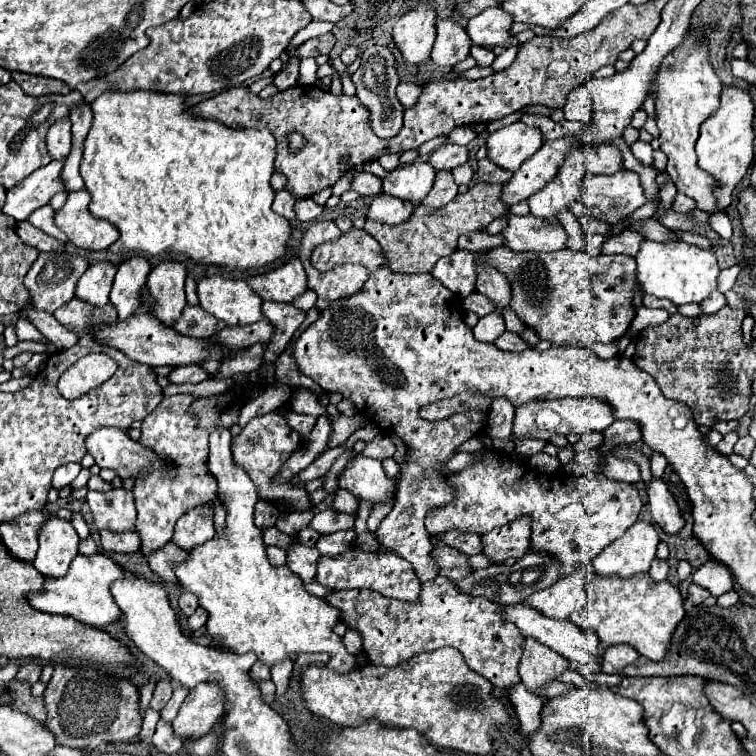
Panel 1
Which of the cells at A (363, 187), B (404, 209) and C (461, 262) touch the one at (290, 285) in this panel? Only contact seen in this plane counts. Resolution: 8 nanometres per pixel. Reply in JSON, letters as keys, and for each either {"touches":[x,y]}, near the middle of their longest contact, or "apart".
{"A":"apart","B":"apart","C":"apart"}

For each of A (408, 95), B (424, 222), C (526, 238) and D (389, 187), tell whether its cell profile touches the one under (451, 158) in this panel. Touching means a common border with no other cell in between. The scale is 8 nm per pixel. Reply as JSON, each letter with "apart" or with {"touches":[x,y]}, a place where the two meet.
{"A":"apart","B":"apart","C":"apart","D":{"touches":[430,164]}}

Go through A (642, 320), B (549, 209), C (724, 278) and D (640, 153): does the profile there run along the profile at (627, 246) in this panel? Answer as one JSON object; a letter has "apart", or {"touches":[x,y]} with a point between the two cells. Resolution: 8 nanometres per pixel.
{"A":"apart","B":"apart","C":"apart","D":"apart"}

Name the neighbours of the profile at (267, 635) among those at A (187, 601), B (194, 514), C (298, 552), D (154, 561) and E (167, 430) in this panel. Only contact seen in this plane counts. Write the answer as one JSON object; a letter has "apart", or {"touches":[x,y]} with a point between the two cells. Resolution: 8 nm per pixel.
{"A":{"touches":[194,595]},"B":{"touches":[202,543]},"C":{"touches":[295,573]},"D":{"touches":[175,565]},"E":{"touches":[208,464]}}

